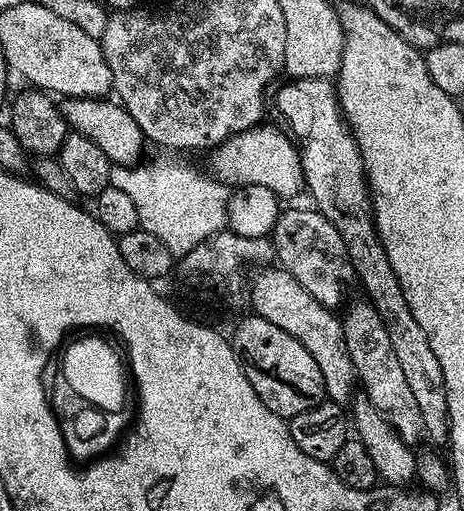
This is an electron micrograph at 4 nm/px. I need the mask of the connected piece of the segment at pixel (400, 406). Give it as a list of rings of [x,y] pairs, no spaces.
[[[367,299],[354,301],[347,306],[348,314],[343,314],[342,324],[346,339],[346,351],[350,351],[350,359],[356,368],[356,376],[362,386],[363,396],[384,417],[387,417],[394,431],[407,446],[415,446],[417,444],[415,441],[424,437],[422,410],[418,408],[418,399],[414,399],[414,395],[410,391],[410,383],[406,383],[406,374],[402,371],[402,367],[394,355],[390,335],[386,335],[386,327],[382,323],[378,311]]]

